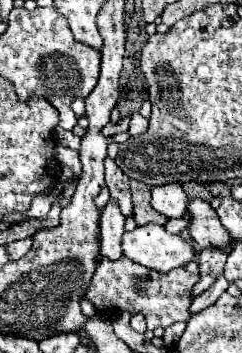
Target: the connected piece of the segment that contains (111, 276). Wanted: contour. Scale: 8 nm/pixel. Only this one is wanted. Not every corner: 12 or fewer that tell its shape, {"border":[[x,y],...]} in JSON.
{"border":[[101,258],[87,290],[97,312],[143,314],[147,328],[189,320],[185,268]]}

